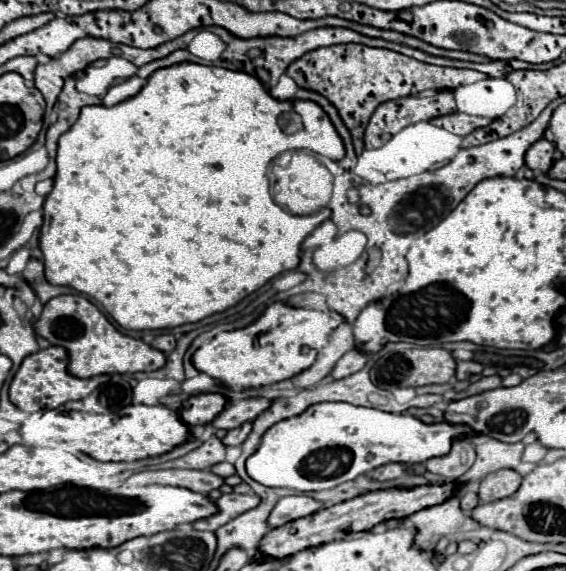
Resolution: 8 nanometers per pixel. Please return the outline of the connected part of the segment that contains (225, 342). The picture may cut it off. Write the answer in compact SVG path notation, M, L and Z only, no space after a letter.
M274 302L252 324L240 330L220 332L210 342L204 342L194 352L192 364L198 372L222 380L232 390L274 384L310 368L316 360L320 344L328 340L330 330L334 330L340 322L344 322L344 318L334 310L320 312L320 310L292 308L286 306L284 302Z

